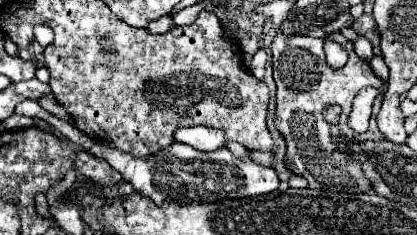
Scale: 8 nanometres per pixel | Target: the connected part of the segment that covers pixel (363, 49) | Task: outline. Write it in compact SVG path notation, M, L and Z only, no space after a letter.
M358 37L356 41L352 41L352 45L354 45L354 49L356 49L356 53L364 59L364 61L370 61L374 55L372 55L372 43L368 41L368 39L364 39L364 37Z

